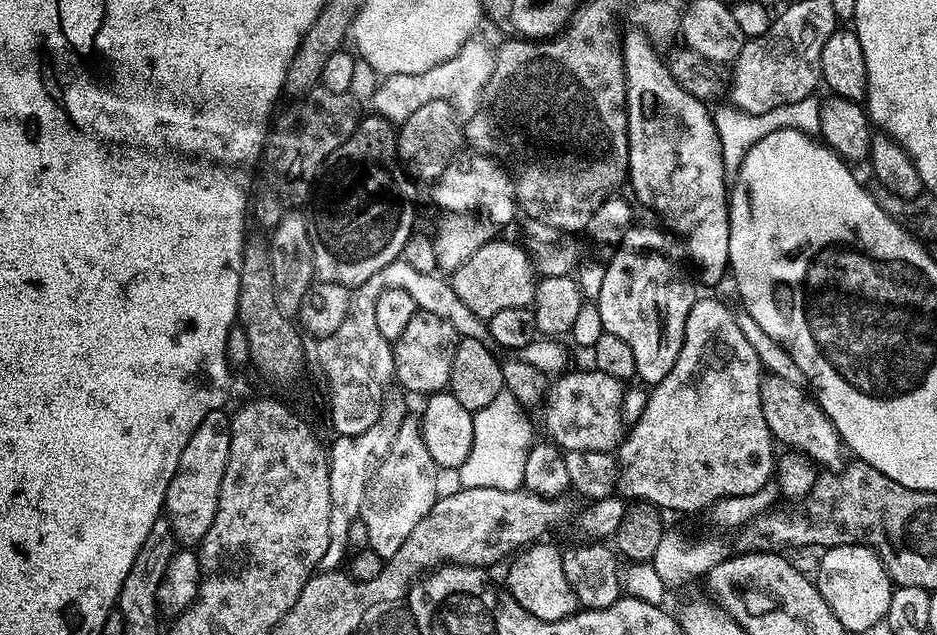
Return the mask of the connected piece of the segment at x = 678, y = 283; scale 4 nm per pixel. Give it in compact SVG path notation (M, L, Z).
M629 227L619 244L615 245L613 252L616 253L604 268L600 293L594 297L594 303L601 315L604 330L614 334L614 338L622 338L622 342L630 346L634 353L636 376L645 385L655 386L662 382L662 378L666 378L666 374L670 374L670 370L674 370L674 362L678 362L678 350L682 350L686 330L686 314L690 314L690 306L694 306L698 299L698 291L697 285L692 285L687 274L664 253L663 234L656 228L636 227Z

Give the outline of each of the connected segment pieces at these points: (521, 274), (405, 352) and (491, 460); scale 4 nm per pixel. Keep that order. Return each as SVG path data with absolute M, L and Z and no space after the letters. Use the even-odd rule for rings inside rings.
M493 238L484 244L462 266L451 273L450 283L454 294L479 320L487 321L501 310L511 310L513 306L529 307L536 299L538 272L532 263L531 256L523 247L511 244L508 240Z
M417 311L406 325L402 338L392 344L392 371L395 383L408 392L417 392L427 398L434 392L443 392L449 387L453 369L458 334L446 318L438 318L436 312Z
M503 390L488 406L472 413L474 436L466 462L458 470L460 488L514 490L524 488L526 454L534 443L532 426L514 394Z

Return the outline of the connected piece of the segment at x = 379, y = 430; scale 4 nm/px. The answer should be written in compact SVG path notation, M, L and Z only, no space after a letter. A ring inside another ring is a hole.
M395 394L389 395L385 399L378 422L374 422L370 430L358 436L336 436L332 448L330 444L327 449L330 470L330 542L326 546L326 554L322 554L320 572L337 571L345 563L346 553L349 551L350 526L360 518L368 483L374 478L381 460L390 450L390 442L394 442L394 434L398 434L405 415L403 402Z

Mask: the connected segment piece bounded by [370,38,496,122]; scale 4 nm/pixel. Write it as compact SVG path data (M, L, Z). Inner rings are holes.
M479 38L470 39L461 46L458 54L454 54L454 58L446 58L444 62L438 62L438 66L430 66L430 70L422 70L422 74L383 77L370 103L371 111L387 120L401 122L421 109L426 102L444 99L457 109L461 117L467 118L480 111L495 66L494 48Z

